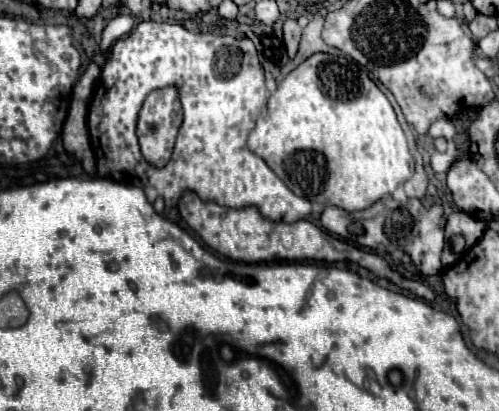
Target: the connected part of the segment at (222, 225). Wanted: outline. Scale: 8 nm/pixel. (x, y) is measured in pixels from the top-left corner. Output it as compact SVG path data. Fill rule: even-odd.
M186 189L178 201L178 209L182 219L200 235L200 239L212 247L214 251L222 253L224 257L230 257L234 261L242 261L242 263L270 263L270 261L328 261L328 263L336 263L336 261L354 261L366 269L370 269L372 273L386 277L394 283L398 283L400 287L410 289L416 297L426 299L426 301L434 301L436 295L430 287L426 287L420 281L408 281L402 279L398 273L390 271L388 263L372 253L364 253L348 243L344 243L342 239L336 239L332 235L322 233L314 223L310 221L296 221L296 223L274 223L268 221L264 217L260 217L260 213L254 207L246 207L246 209L230 209L230 207L222 207L218 203L210 205L204 203L194 191Z

